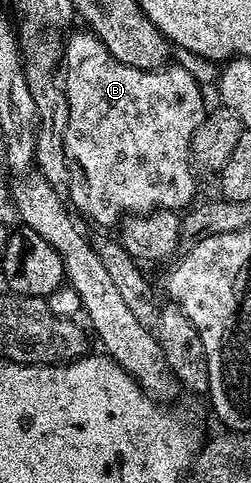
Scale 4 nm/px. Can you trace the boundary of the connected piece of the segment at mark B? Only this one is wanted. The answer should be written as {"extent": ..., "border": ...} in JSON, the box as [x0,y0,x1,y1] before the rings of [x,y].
{"extent":[63,31,205,225],"border":[[[90,31],[73,34],[67,45],[65,80],[69,127],[65,131],[63,142],[74,168],[79,168],[87,180],[91,213],[103,225],[111,225],[116,220],[115,225],[124,214],[147,215],[158,210],[183,211],[196,200],[191,136],[205,116],[203,93],[199,90],[198,83],[185,70],[171,68],[148,71],[123,65],[111,57],[111,52]]]}

